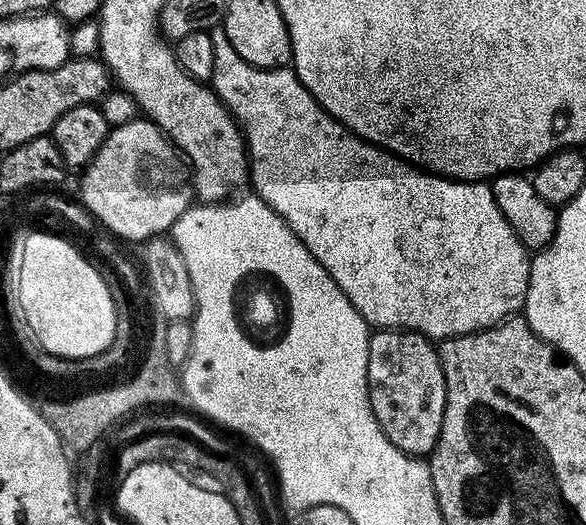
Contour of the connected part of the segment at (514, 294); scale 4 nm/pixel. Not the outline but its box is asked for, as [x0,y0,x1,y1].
[210,30,530,342]

